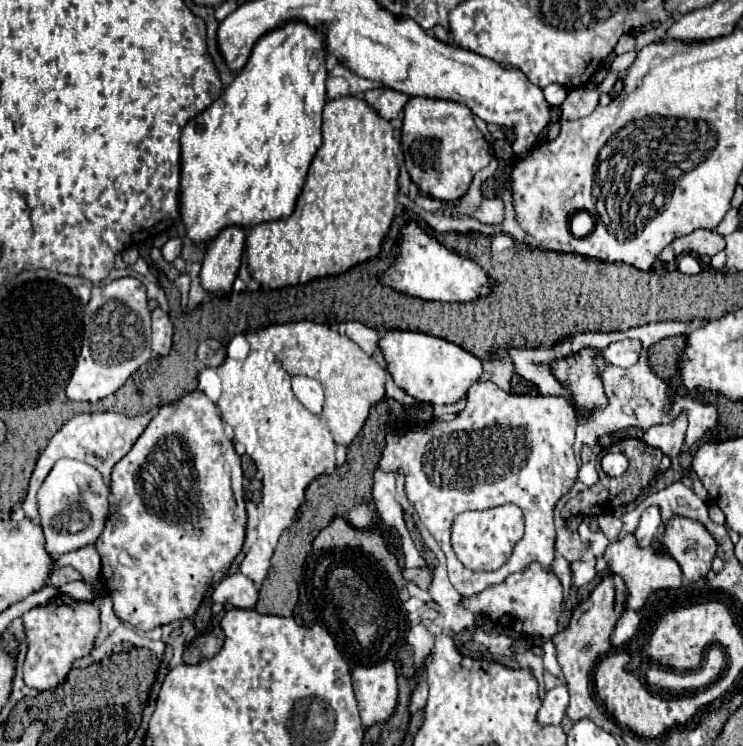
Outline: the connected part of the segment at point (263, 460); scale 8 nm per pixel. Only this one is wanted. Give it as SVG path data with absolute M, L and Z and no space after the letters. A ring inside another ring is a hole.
M297 321L283 325L269 325L255 333L247 333L251 341L251 353L243 361L225 358L215 369L221 377L223 393L216 401L216 407L224 423L225 433L231 439L236 452L242 456L247 454L256 466L256 478L263 481L263 499L261 499L261 521L259 527L247 528L244 545L251 547L241 563L241 573L247 575L253 583L261 583L271 569L271 555L277 547L277 539L285 529L289 529L295 521L295 515L305 501L307 485L323 475L333 473L335 469L335 445L349 445L361 427L365 425L373 405L385 399L385 381L387 371L375 361L373 355L367 355L359 345L351 343L345 335L339 335L335 329L313 323L313 321ZM295 375L305 375L317 379L325 389L325 405L321 415L309 413L291 391L291 379Z

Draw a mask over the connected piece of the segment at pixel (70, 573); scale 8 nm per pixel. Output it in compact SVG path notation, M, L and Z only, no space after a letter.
M59 567L51 575L51 583L55 583L55 587L63 587L65 583L71 581L83 581L83 575L73 567Z

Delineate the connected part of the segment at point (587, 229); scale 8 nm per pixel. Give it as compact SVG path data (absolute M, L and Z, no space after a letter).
M577 211L571 215L569 227L575 237L587 237L595 227L595 219L587 211Z

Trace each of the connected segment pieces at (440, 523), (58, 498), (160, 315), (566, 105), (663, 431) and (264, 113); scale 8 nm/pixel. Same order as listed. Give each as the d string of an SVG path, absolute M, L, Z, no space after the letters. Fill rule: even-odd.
M623 339L605 349L585 347L569 357L551 361L549 367L553 375L571 397L505 395L495 383L479 381L469 387L467 407L451 423L437 423L421 433L413 427L405 431L405 435L397 435L393 427L389 429L379 469L401 469L405 473L405 493L419 519L441 545L447 557L451 585L461 597L479 595L491 585L503 583L511 573L525 571L531 563L539 563L545 571L551 571L557 535L553 509L559 497L573 487L579 471L573 453L579 415L593 409L591 401L603 401L603 407L609 405L601 373L609 365L631 367L639 359L639 353L641 343L637 339ZM505 503L515 503L525 515L525 535L515 545L513 557L493 573L467 571L449 545L449 529L455 515Z
M59 459L37 495L41 527L47 539L45 549L51 555L61 555L85 545L93 545L109 519L109 493L109 485L103 481L103 475L95 467L83 461Z
M157 307L151 313L151 319L153 319L153 343L151 343L151 349L157 355L167 355L171 351L171 347L173 347L173 323L171 323L167 311L163 311L161 307Z
M611 73L597 89L573 89L567 99L561 105L561 121L571 121L571 119L581 119L585 115L589 115L597 103L599 97L603 93L609 93L613 89L613 85L617 83L617 79L621 77L621 73Z
M679 415L669 425L655 425L651 429L647 429L643 435L643 441L649 447L661 449L663 455L667 455L667 457L677 457L683 447L685 429L687 429L687 419L685 419L685 415Z
M291 19L259 37L249 61L225 93L185 125L181 135L181 217L193 241L211 241L229 225L253 227L263 221L285 219L293 213L313 157L323 145L321 115L327 103L325 59L323 33L303 21ZM313 51L319 59L317 73L309 69Z

